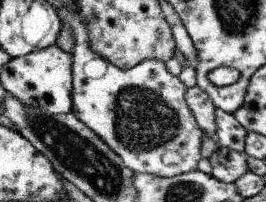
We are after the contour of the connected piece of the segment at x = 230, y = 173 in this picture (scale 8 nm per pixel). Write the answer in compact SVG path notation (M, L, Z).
M225 147L218 148L209 158L211 172L214 178L223 183L235 183L243 174L249 171L245 153L229 150Z

